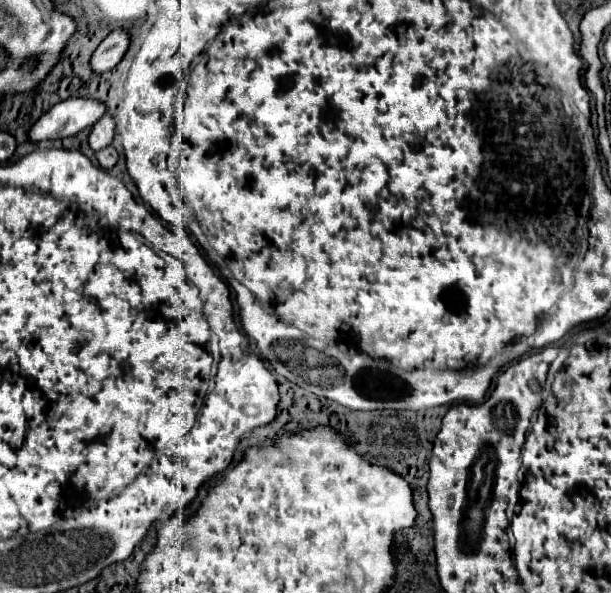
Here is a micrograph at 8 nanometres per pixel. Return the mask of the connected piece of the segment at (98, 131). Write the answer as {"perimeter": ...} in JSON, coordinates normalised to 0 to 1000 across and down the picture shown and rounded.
{"perimeter":[[[172,192],[152,216],[149,216],[149,226],[146,226],[146,246],[159,256],[172,246],[182,243],[185,236],[185,226],[188,226],[188,206],[178,192]]]}

